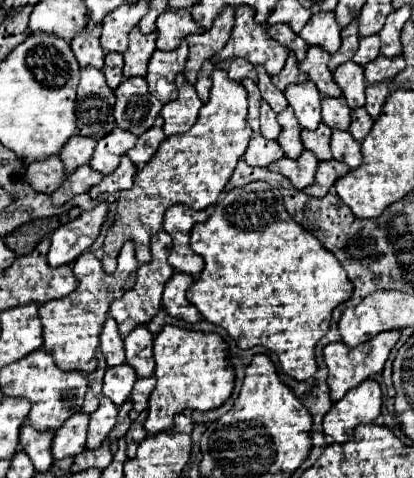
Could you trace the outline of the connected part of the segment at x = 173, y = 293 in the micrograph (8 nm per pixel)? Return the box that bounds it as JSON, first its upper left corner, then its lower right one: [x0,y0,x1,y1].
[163,274,199,322]

